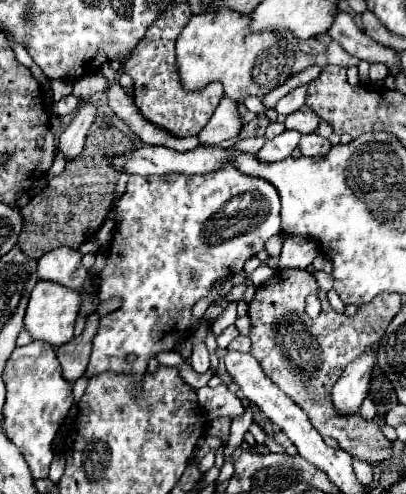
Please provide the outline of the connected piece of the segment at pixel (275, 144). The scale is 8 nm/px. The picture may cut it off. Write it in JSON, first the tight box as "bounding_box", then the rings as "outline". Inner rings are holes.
{"bounding_box":[259,130,301,162],"outline":[[[285,130],[283,134],[265,140],[265,146],[259,150],[259,160],[263,162],[277,162],[283,160],[287,156],[291,156],[291,152],[297,148],[301,134],[297,130]]]}

